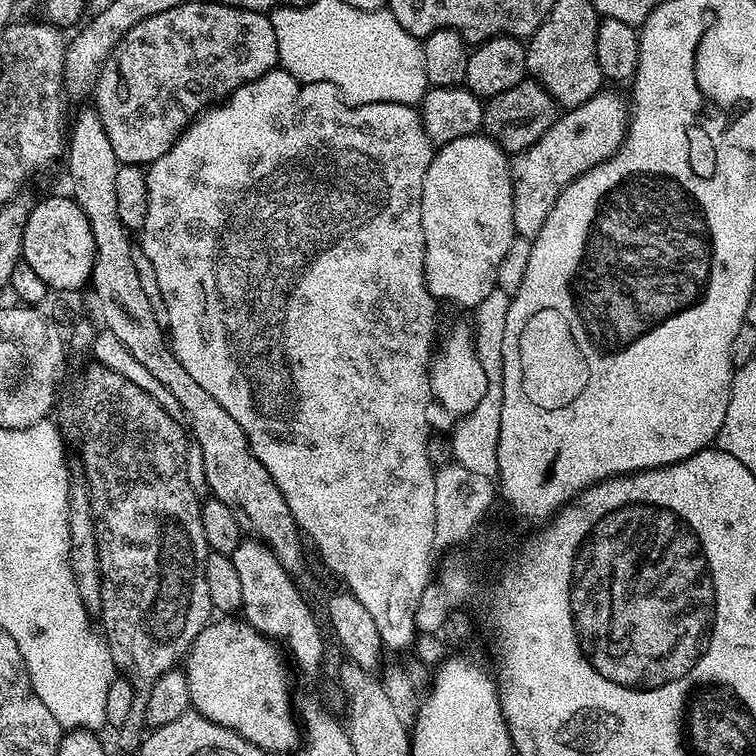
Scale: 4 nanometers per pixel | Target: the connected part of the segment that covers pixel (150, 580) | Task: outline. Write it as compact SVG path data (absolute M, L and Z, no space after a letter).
M92 362L89 368L80 376L80 385L76 388L76 420L80 423L80 464L84 467L82 479L88 486L88 497L92 503L92 517L96 519L96 541L98 542L98 562L100 563L100 581L102 582L102 606L100 607L99 623L104 623L102 627L103 635L108 641L108 649L112 655L112 663L119 675L123 679L130 681L132 687L137 691L134 698L134 705L129 717L120 729L117 729L119 746L128 754L135 753L139 748L140 742L144 737L145 729L145 710L147 690L162 678L172 668L177 667L192 651L194 638L214 616L214 609L210 602L210 590L206 586L206 558L208 557L208 543L206 534L202 534L202 518L200 517L201 497L196 497L196 492L192 489L192 480L188 477L188 444L190 448L190 436L186 431L185 425L180 424L143 388L140 382L126 382L122 374L114 374L114 370L106 370L106 366Z

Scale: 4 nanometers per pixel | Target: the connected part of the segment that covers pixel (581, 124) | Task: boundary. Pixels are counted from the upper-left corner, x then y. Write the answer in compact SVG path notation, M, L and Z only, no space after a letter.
M602 90L597 96L590 97L577 108L567 109L563 114L557 115L550 130L546 130L546 134L542 134L538 142L534 142L526 150L517 152L511 157L514 226L517 236L525 236L526 239L533 240L538 230L542 230L542 222L546 222L550 210L554 210L554 202L558 202L562 190L566 190L570 182L574 182L594 166L606 162L624 143L630 119L630 104L625 97L623 100L618 93L608 91Z

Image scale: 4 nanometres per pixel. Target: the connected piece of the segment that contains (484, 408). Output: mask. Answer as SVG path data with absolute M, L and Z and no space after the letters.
M500 288L474 309L474 339L478 362L481 363L488 379L488 389L482 400L468 416L462 417L451 429L452 459L470 470L471 473L495 477L498 470L498 430L502 422L502 398L504 397L504 367L502 366L502 334L506 330L506 310L510 310L512 296Z

